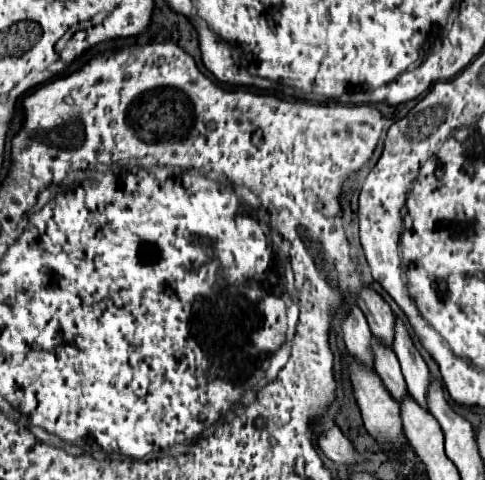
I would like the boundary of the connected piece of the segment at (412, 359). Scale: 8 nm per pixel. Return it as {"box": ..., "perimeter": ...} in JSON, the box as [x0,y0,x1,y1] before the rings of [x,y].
{"box":[393,317,429,407],"perimeter":[[[395,317],[395,337],[393,337],[393,351],[401,363],[401,371],[403,377],[407,381],[407,391],[419,401],[421,407],[425,405],[425,393],[427,393],[427,379],[429,379],[429,369],[427,363],[423,361],[421,353],[417,351],[417,347],[413,345],[413,339],[409,335],[409,329],[405,327],[405,323]]]}

